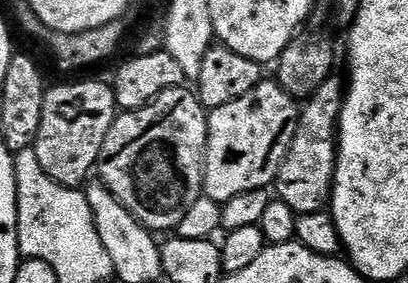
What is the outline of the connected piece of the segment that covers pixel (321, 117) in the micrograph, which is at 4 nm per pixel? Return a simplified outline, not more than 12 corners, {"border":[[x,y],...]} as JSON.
{"border":[[344,82],[304,104],[278,200],[299,215],[332,200]]}

